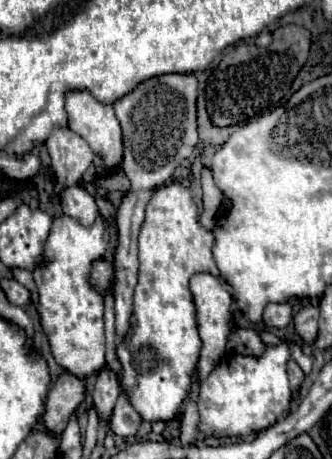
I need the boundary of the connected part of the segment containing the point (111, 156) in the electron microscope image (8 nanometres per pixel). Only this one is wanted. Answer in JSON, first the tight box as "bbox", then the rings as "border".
{"bbox":[65,89,123,165],"border":[[[75,89],[75,91],[67,93],[65,109],[69,115],[69,129],[75,131],[77,135],[81,135],[89,143],[93,153],[101,155],[105,165],[117,165],[123,157],[123,141],[121,141],[121,127],[119,127],[119,121],[115,117],[113,105],[105,105],[105,103],[97,101],[85,89],[83,91]]]}

